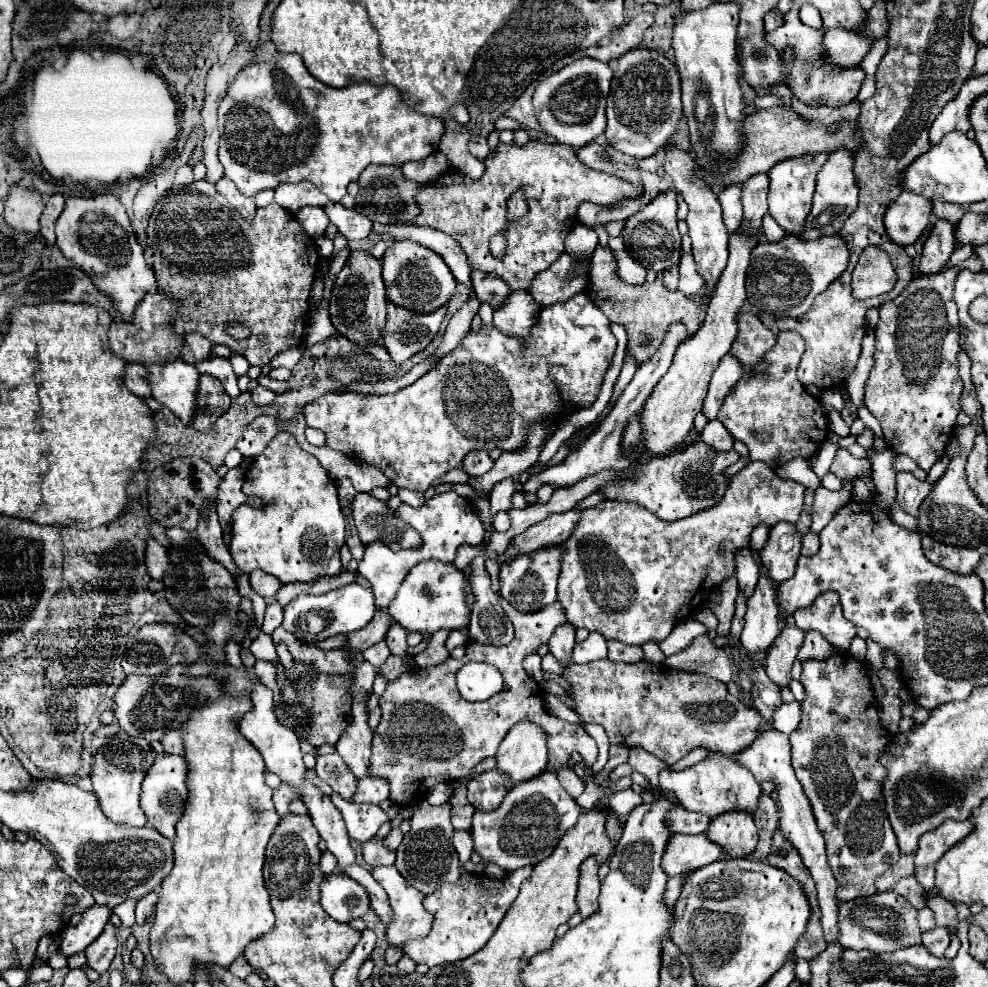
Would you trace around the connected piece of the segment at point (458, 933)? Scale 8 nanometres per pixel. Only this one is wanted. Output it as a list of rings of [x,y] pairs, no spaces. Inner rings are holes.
[[[524,866],[500,880],[488,878],[484,874],[464,872],[456,884],[444,884],[434,894],[424,896],[422,904],[434,916],[432,928],[426,936],[406,940],[404,954],[410,956],[416,964],[428,964],[430,968],[434,968],[446,962],[468,958],[470,954],[478,952],[496,932],[506,910],[512,906],[512,902],[518,896],[520,884],[526,878],[530,878],[530,872],[532,872],[532,866]]]

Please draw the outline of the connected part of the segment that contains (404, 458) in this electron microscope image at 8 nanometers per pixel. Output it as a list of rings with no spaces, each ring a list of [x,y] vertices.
[[[576,294],[572,300],[544,308],[528,342],[500,334],[494,326],[482,326],[480,334],[468,332],[464,342],[452,350],[440,366],[396,394],[372,396],[358,392],[330,392],[308,402],[304,406],[304,416],[308,426],[320,428],[326,434],[328,448],[380,468],[398,488],[426,492],[432,482],[446,472],[460,468],[462,458],[470,450],[520,448],[532,420],[547,416],[556,427],[562,413],[569,415],[578,408],[590,406],[600,392],[614,350],[616,338],[610,332],[610,322],[604,312],[600,312],[586,294]]]

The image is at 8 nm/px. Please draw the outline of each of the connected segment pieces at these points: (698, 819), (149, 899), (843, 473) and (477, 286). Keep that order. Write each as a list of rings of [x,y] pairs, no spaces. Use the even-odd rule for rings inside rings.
[[[676,806],[668,814],[668,824],[674,834],[704,834],[704,830],[708,828],[708,822],[710,822],[710,816],[688,812],[682,806]]]
[[[150,892],[142,900],[138,900],[138,906],[136,906],[136,922],[138,924],[144,924],[154,914],[156,902],[158,902],[158,894],[156,892]]]
[[[838,448],[830,472],[836,478],[840,478],[842,484],[846,482],[852,484],[856,478],[862,478],[864,474],[872,474],[872,464],[868,458],[856,458],[846,448]]]
[[[472,272],[472,286],[476,298],[480,302],[488,302],[494,310],[498,310],[512,294],[512,288],[504,280],[498,276],[488,276],[486,272]]]

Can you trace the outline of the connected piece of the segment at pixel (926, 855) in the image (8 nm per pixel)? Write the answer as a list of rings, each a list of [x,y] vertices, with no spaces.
[[[946,820],[936,830],[924,834],[918,842],[916,850],[916,880],[924,886],[924,890],[934,888],[934,864],[936,860],[956,842],[960,842],[964,836],[968,836],[968,830],[972,830],[970,820]]]

